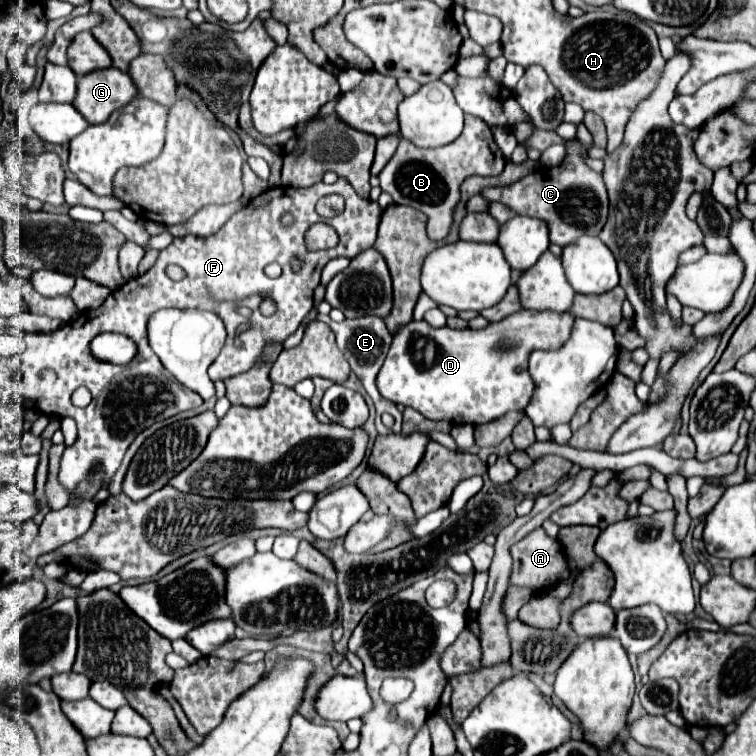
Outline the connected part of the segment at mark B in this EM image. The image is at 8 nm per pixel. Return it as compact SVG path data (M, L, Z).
M466 116L464 132L450 144L440 148L418 148L410 140L400 138L400 144L390 162L378 174L382 192L388 192L394 204L416 208L428 216L430 240L444 240L454 222L454 210L460 200L460 184L472 176L498 176L506 166L506 158L498 146L492 144L492 130L478 116Z

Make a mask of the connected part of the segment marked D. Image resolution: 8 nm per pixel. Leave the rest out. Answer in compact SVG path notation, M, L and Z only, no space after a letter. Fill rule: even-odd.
M522 310L506 320L492 322L482 330L452 330L448 326L444 328L432 328L424 320L410 322L398 328L394 334L390 352L386 356L386 362L378 374L378 392L394 402L404 404L414 410L418 410L422 416L430 420L446 420L450 424L486 424L500 416L504 416L510 410L524 410L530 402L530 396L534 392L534 380L528 374L528 356L532 350L556 350L560 348L572 330L574 314L570 312L552 312L552 310Z

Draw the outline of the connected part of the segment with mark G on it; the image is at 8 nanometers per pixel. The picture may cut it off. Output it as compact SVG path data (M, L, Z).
M106 68L90 72L78 80L74 106L90 124L102 124L112 112L124 108L134 98L138 98L134 80L118 68Z

